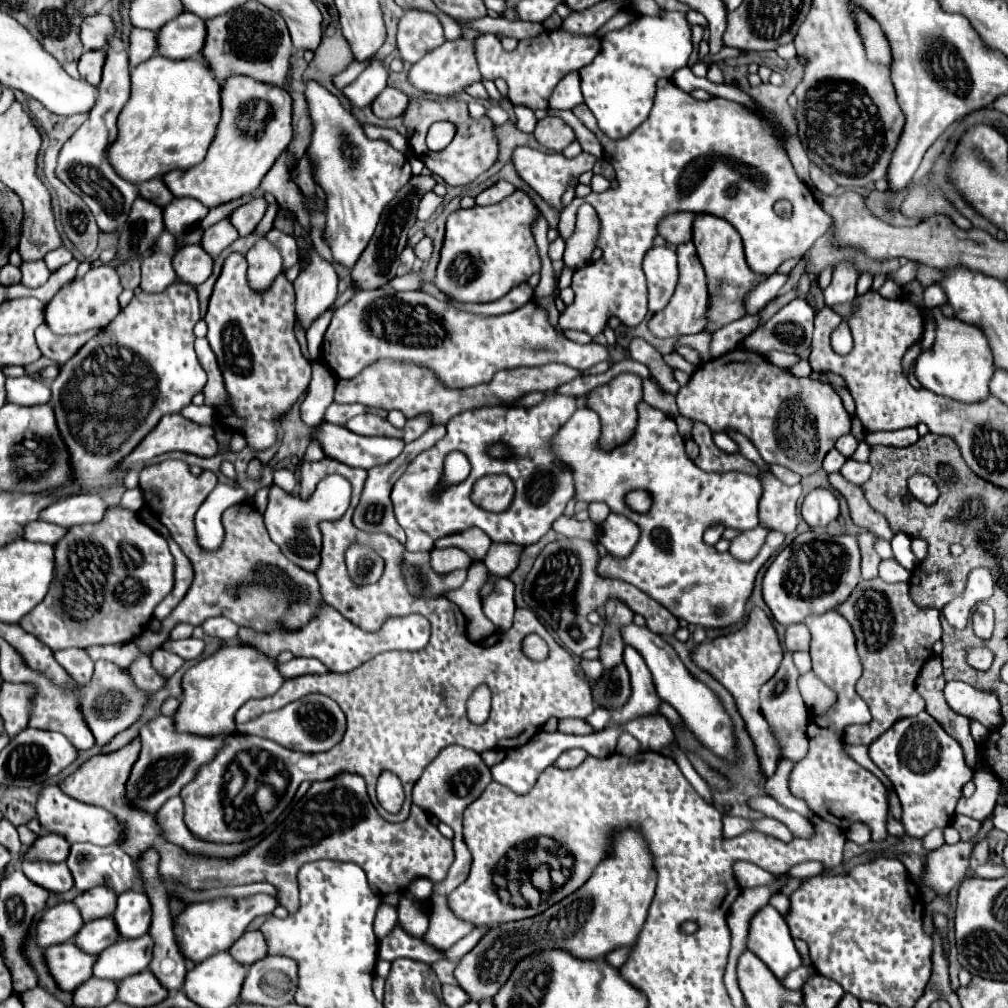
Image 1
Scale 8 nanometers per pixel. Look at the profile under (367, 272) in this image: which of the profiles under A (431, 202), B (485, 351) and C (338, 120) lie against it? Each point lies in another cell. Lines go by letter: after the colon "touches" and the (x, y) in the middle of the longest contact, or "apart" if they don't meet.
A: touches (419, 202)
B: touches (375, 288)
C: touches (379, 220)

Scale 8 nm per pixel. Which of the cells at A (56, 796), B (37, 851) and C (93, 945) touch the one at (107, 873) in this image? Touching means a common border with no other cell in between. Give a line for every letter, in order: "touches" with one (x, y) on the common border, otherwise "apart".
A: touches (93, 844)
B: touches (68, 853)
C: apart

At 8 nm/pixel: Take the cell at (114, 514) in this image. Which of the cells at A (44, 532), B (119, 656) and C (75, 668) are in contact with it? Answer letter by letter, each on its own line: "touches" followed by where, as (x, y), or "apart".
A: touches (62, 537)
B: touches (109, 644)
C: touches (71, 647)

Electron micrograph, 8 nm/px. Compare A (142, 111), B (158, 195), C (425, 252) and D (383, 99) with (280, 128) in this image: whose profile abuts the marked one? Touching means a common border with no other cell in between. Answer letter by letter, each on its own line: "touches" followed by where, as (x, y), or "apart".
A: touches (212, 141)
B: touches (168, 187)
C: apart
D: apart

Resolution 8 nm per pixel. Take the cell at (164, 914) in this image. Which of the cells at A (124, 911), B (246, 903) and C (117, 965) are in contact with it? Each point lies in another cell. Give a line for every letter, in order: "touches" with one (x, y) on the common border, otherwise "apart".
A: touches (151, 908)
B: touches (176, 941)
C: touches (152, 949)

